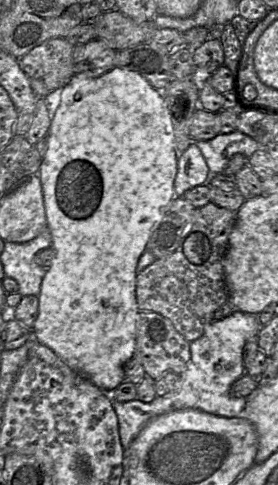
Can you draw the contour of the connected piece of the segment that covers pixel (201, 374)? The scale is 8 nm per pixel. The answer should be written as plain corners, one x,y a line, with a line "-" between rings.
236,310
224,319
212,321
201,337
190,342
187,367
180,375
177,388
168,395
156,396
150,403
137,399
118,402
114,400
115,390
103,391
111,400
117,416
119,437
124,451
150,420
171,411
197,409
220,417
246,418
244,409
247,399
232,396
230,388
233,382
246,373
242,362
244,346
250,339
257,338
262,327
256,315

